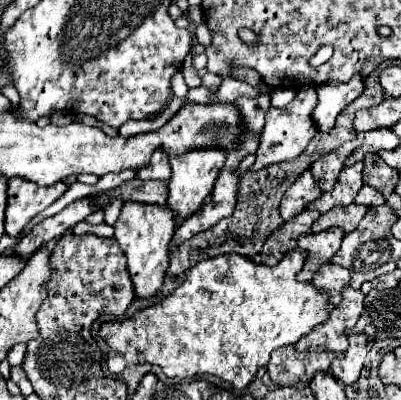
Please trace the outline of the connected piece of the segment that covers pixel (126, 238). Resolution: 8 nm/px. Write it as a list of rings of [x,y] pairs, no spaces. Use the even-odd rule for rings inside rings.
[[[124,203],[118,221],[114,223],[114,239],[128,259],[128,271],[136,289],[138,299],[146,299],[154,295],[162,287],[162,279],[168,269],[168,245],[176,231],[174,211],[166,205],[144,205],[144,203]]]

